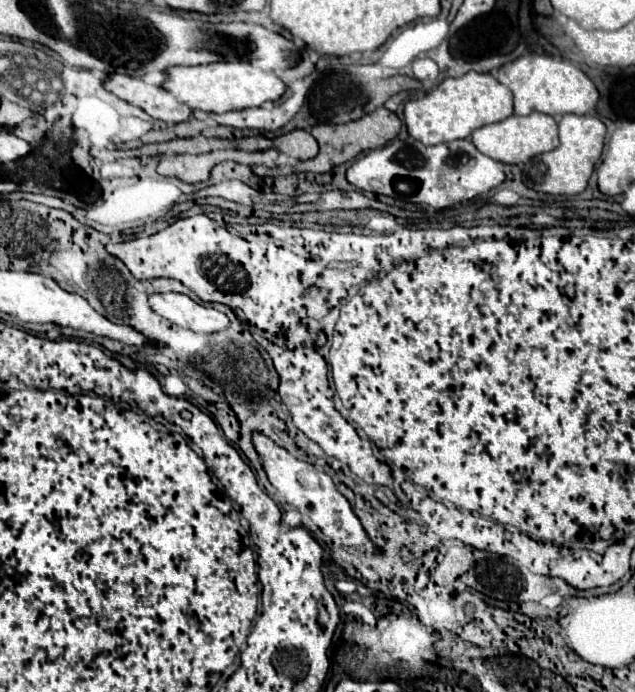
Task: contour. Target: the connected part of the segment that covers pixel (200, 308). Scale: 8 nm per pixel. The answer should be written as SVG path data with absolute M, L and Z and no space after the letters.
M149 294L151 308L175 326L195 332L221 332L229 328L229 318L213 306L197 304L185 294Z

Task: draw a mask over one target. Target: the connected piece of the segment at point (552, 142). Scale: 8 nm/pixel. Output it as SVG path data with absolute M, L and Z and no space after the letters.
M533 112L529 116L509 116L501 122L493 122L487 126L477 128L471 134L471 142L477 146L479 152L483 152L485 156L503 162L503 164L519 164L519 162L527 162L529 158L555 150L557 148L557 122L553 116L541 114L541 112Z

